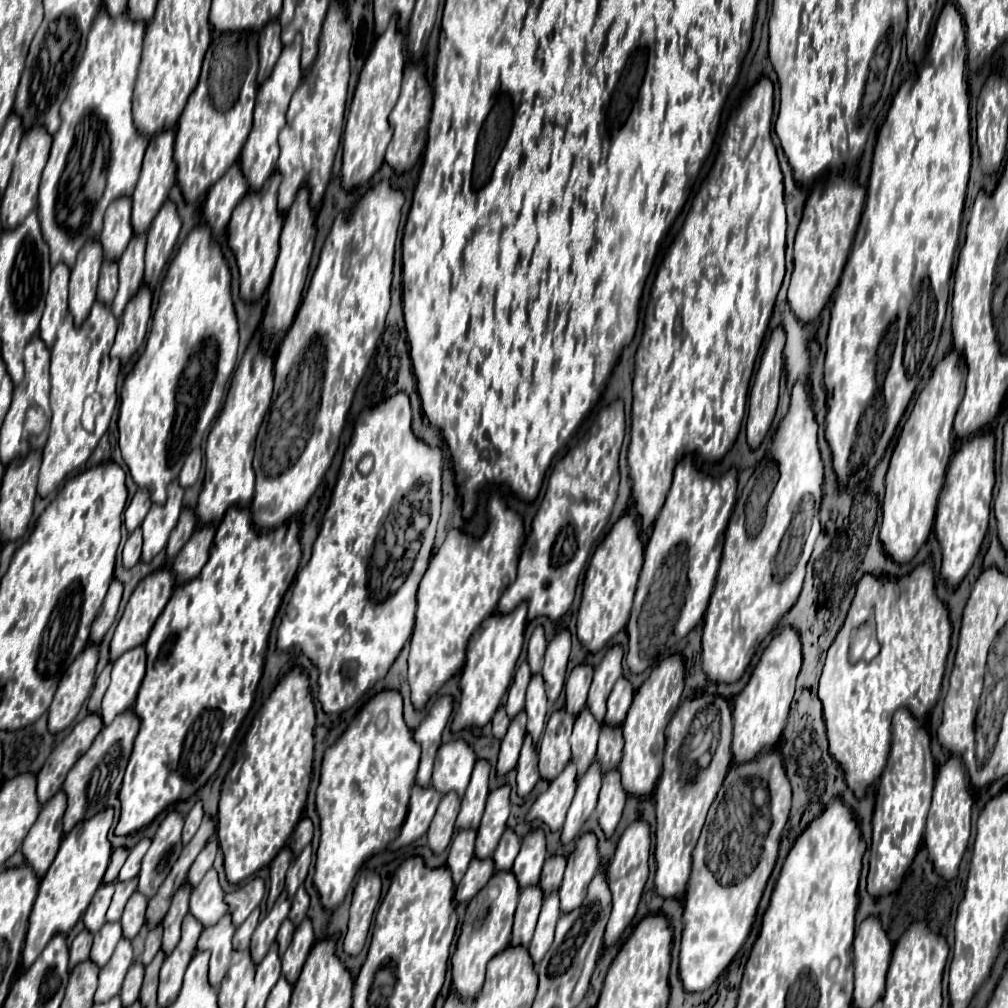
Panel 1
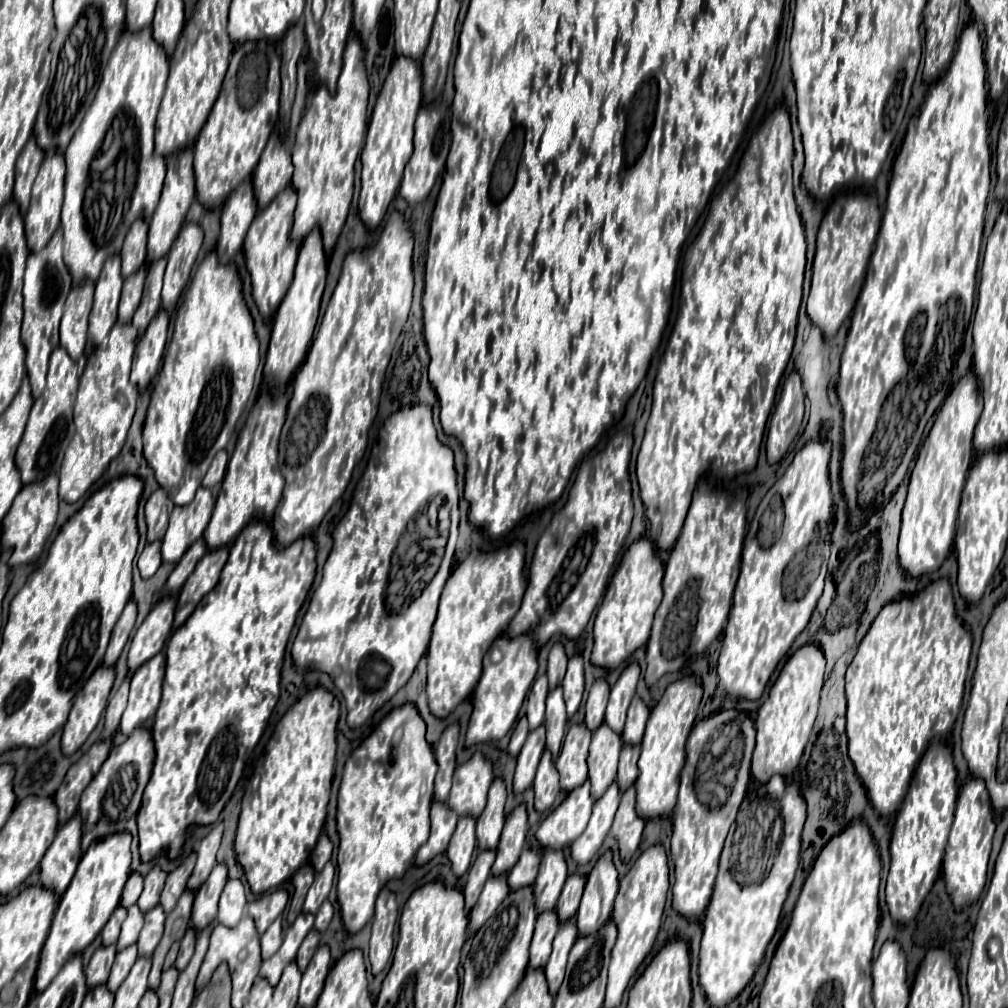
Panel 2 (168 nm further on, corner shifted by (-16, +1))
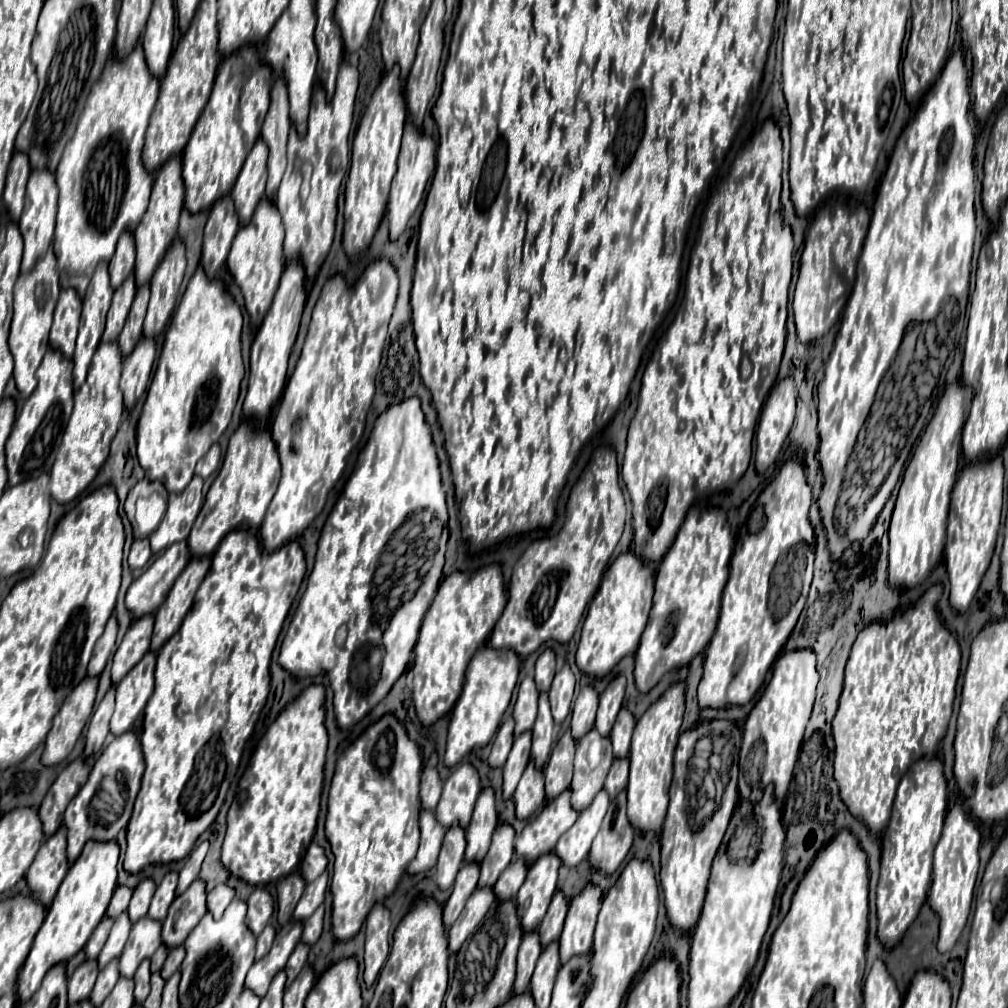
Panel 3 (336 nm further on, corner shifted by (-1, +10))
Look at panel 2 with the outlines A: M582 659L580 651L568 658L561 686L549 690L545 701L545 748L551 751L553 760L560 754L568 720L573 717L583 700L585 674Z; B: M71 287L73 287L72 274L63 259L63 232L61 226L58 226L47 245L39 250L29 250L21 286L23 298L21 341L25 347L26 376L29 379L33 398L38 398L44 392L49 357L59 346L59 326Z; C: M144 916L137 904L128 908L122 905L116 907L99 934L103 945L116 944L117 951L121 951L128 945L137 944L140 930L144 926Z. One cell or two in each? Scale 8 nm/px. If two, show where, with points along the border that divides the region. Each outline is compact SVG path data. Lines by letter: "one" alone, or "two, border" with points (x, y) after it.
A: two, border (562, 686), (564, 706), (569, 717)
B: one
C: two, border (127, 908), (120, 926), (116, 943)

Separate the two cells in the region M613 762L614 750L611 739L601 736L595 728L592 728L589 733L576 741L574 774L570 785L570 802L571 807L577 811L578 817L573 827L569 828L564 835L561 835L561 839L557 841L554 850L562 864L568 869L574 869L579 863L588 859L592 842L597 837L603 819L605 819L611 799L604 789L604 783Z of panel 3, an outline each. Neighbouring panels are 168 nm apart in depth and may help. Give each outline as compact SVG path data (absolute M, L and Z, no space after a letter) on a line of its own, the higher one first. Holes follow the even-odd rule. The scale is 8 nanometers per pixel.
M595 728L576 741L576 753L574 756L574 774L570 785L571 807L581 813L593 803L595 796L604 789L606 776L614 762L614 750L611 739L601 736Z
M602 789L593 799L593 803L578 813L573 827L557 841L554 852L566 868L574 869L579 863L588 859L592 842L599 833L610 801L609 794Z

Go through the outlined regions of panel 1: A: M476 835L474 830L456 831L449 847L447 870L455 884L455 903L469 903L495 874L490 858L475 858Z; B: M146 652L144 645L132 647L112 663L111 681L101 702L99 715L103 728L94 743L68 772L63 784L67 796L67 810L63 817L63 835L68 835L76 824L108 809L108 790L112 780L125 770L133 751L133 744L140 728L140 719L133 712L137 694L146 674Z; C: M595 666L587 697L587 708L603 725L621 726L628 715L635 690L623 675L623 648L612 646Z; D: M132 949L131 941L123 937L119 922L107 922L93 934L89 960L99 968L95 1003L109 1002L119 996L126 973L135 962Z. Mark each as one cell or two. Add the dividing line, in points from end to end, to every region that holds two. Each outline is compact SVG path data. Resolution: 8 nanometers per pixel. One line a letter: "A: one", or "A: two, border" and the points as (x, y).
A: two, border (474, 858), (468, 863), (467, 869), (456, 885)
B: two, border (132, 711), (129, 709), (122, 711), (107, 725), (103, 725)
C: two, border (623, 676), (615, 682), (608, 695), (604, 722)
D: two, border (122, 936), (116, 942), (107, 962), (99, 969)

